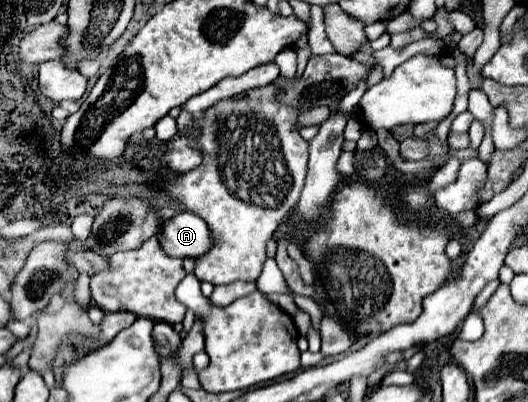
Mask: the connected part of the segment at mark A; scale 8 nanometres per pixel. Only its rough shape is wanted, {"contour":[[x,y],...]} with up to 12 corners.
{"contour":[[193,213],[161,223],[159,245],[171,257],[211,247],[207,223]]}

